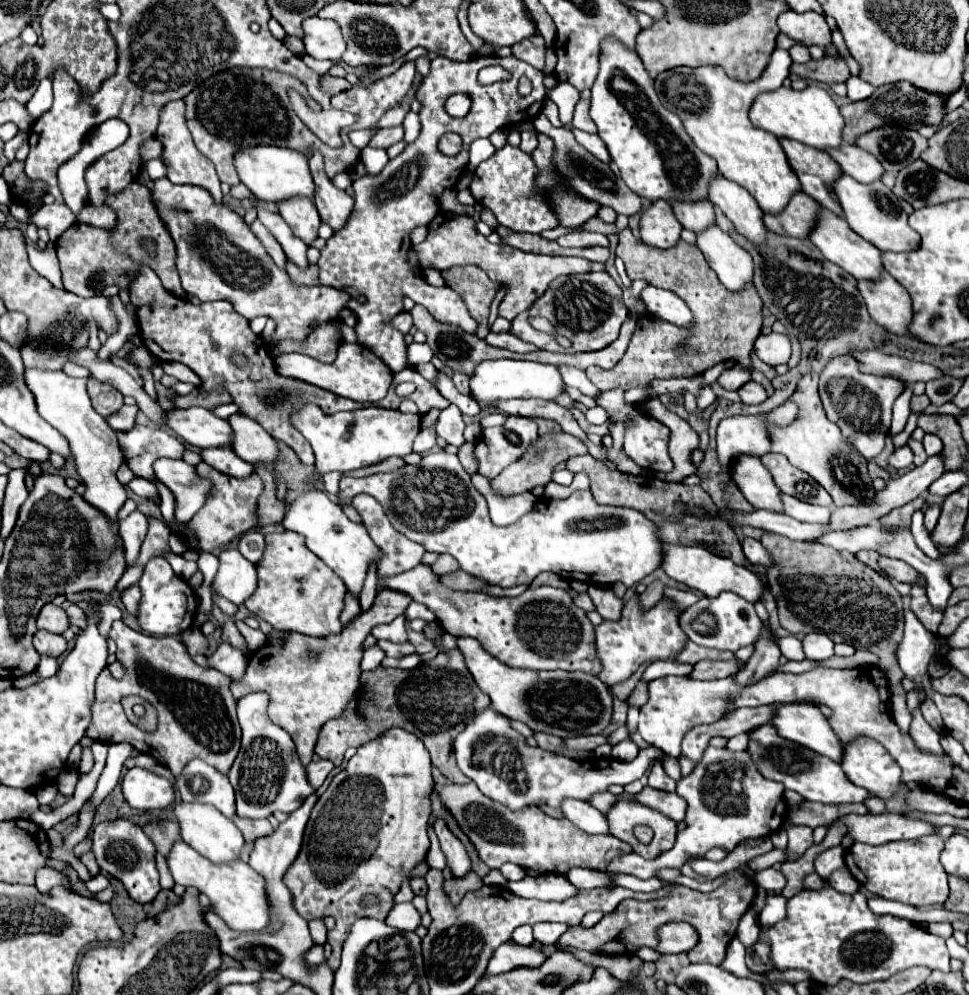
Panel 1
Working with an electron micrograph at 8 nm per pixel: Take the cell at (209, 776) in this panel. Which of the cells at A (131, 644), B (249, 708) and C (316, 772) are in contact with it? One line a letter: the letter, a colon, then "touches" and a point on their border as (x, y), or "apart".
A: touches (203, 762)
B: touches (234, 793)
C: apart

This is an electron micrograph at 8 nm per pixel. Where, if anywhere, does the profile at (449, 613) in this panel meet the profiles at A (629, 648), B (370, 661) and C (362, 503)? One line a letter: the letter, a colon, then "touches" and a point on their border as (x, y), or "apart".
A: touches (596, 652)
B: apart
C: touches (398, 574)

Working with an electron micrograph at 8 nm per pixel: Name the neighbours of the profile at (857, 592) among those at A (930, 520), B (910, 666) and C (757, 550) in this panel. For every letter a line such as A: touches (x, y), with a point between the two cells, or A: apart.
A: apart
B: touches (899, 645)
C: touches (767, 552)

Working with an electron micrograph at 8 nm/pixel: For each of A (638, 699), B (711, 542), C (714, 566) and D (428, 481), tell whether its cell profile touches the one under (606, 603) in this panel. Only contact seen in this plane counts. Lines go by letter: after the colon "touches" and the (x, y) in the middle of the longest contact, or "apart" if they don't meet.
A: apart
B: apart
C: apart
D: touches (600, 584)

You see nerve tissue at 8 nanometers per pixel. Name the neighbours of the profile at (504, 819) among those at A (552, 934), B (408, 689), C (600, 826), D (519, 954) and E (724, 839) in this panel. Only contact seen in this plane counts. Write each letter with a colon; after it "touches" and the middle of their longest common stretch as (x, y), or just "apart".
A: apart
B: touches (459, 784)
C: touches (584, 830)
D: apart
E: touches (616, 858)

